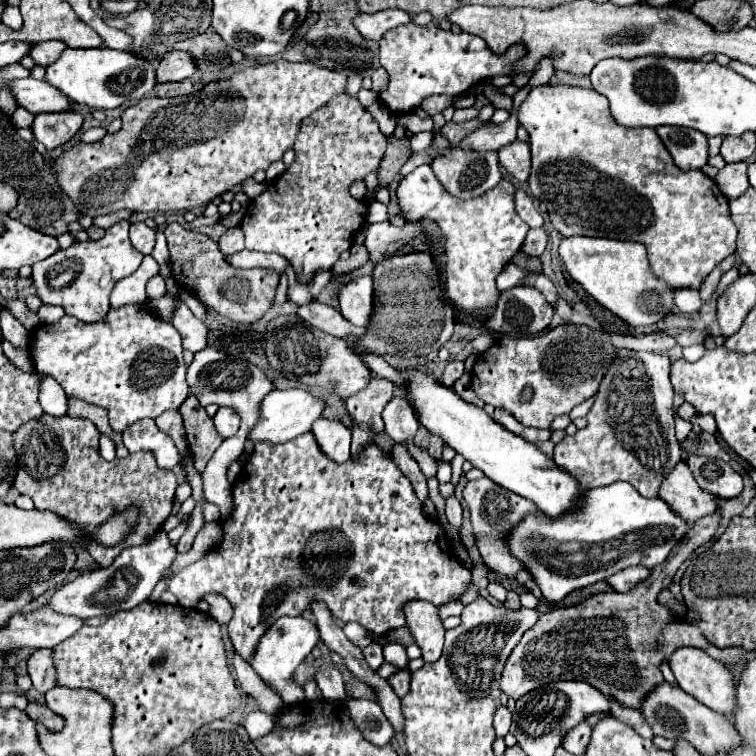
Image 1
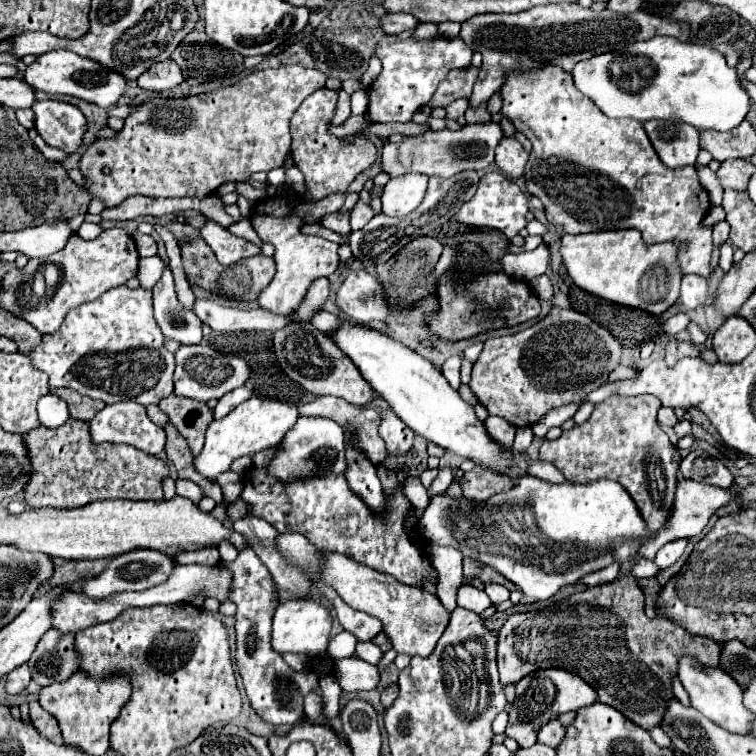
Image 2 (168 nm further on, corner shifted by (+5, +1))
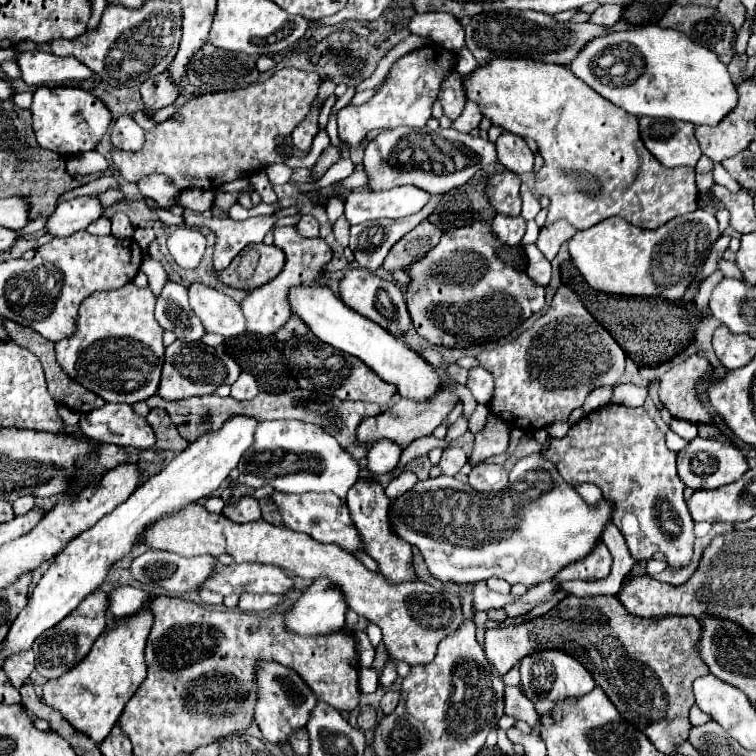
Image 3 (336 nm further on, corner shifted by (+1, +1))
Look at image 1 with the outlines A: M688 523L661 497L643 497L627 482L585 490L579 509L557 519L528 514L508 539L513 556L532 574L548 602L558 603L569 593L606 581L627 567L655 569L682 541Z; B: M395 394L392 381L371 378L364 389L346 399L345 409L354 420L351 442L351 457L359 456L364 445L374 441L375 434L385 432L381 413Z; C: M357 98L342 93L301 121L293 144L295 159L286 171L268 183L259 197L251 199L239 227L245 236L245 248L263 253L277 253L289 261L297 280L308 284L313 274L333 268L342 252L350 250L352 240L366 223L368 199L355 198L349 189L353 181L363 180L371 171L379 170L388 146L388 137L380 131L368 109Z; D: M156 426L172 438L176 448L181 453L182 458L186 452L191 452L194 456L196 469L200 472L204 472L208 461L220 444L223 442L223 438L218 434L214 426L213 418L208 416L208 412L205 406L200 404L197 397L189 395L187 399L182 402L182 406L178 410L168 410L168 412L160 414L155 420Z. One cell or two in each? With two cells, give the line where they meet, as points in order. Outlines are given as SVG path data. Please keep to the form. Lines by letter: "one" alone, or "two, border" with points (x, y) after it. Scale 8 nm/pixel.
A: one
B: one
C: one
D: two, border (178, 410), (182, 419), (188, 450)

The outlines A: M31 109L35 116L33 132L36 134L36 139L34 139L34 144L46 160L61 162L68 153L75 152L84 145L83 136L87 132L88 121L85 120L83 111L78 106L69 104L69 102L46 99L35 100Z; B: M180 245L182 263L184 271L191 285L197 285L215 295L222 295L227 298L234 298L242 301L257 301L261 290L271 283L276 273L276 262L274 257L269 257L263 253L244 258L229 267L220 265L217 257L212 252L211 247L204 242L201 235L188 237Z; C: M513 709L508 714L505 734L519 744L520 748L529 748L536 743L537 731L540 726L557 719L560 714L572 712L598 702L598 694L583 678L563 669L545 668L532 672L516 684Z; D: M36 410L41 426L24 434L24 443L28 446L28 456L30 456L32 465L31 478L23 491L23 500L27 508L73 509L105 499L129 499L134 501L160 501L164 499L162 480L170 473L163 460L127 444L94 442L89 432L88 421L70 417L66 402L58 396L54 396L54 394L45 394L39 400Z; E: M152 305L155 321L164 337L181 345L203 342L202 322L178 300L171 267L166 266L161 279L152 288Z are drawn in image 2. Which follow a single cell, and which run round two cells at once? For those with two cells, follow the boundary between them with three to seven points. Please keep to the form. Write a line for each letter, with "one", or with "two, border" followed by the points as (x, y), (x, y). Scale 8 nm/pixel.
A: two, border (36, 136), (38, 135), (48, 145), (59, 147), (67, 153)
B: one
C: one
D: two, border (70, 417), (54, 428), (41, 425)
E: one

